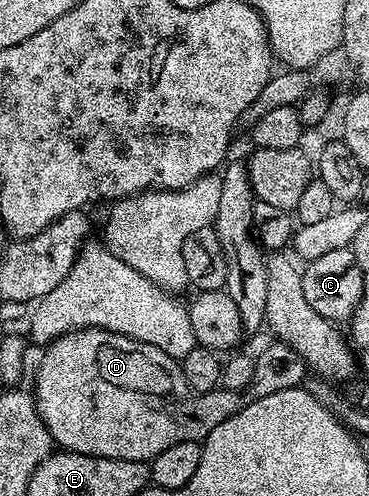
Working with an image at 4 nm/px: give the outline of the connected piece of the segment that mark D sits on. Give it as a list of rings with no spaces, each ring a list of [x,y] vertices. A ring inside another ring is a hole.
[[[87,328],[72,330],[44,347],[45,355],[37,366],[37,387],[31,393],[37,402],[37,411],[47,426],[47,432],[62,451],[86,454],[96,458],[110,458],[120,462],[150,463],[159,452],[167,452],[171,444],[205,441],[205,437],[223,420],[231,420],[235,412],[243,412],[247,404],[263,400],[276,392],[298,389],[304,382],[307,367],[294,349],[282,342],[271,342],[261,354],[254,357],[254,375],[251,384],[242,390],[218,388],[198,394],[189,387],[178,359],[167,356],[155,344],[143,344],[134,338],[110,330]]]

